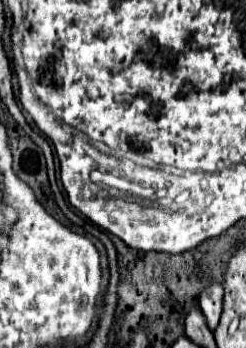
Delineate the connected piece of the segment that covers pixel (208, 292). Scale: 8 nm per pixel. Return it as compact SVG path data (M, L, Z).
M209 285L207 289L201 291L199 295L199 307L207 317L209 329L213 331L219 323L219 315L221 315L221 305L223 305L223 287L221 285Z

